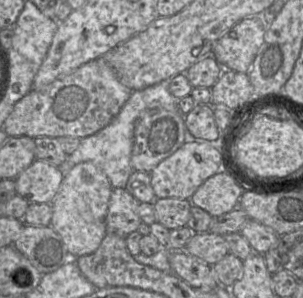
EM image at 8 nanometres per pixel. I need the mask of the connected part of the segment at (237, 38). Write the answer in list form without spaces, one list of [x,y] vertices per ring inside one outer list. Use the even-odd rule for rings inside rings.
[[[258,16],[246,17],[215,42],[212,56],[224,70],[249,73],[265,40],[265,33]]]

